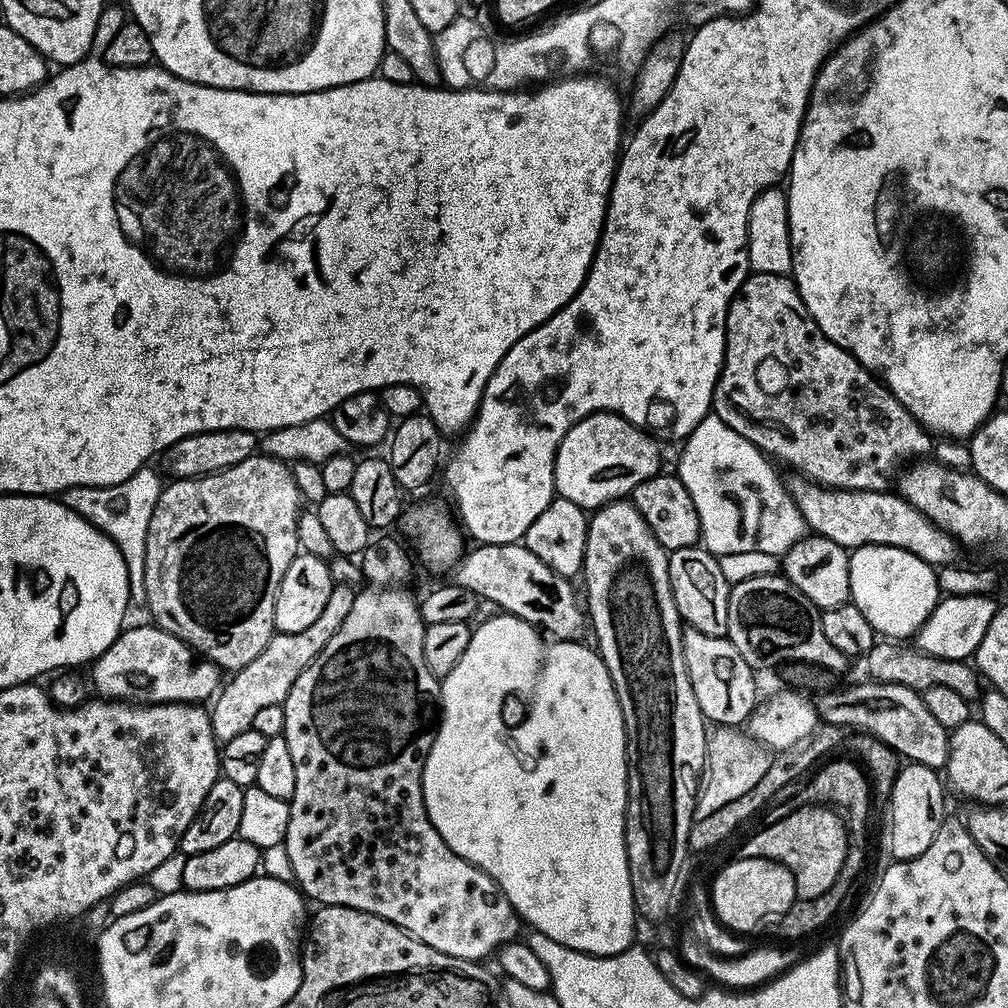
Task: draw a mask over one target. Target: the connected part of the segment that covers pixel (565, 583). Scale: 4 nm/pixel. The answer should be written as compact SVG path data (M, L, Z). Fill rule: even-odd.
M523 542L514 544L476 544L469 547L450 572L451 583L470 590L481 601L489 600L493 609L522 618L541 633L556 640L580 642L585 639L586 612L581 597L572 589L573 581L542 562Z

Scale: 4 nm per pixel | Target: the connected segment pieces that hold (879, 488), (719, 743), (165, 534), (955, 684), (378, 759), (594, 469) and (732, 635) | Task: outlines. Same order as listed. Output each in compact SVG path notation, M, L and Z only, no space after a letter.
M752 272L744 279L744 285L737 290L735 298L732 299L732 305L728 307L724 364L720 368L720 376L716 380L711 411L718 418L722 418L722 422L726 422L726 426L730 426L730 430L738 430L738 434L742 434L742 438L757 445L765 456L773 461L781 460L782 463L789 464L793 473L803 476L805 480L821 484L824 488L883 492L891 485L888 484L891 480L893 483L901 466L907 465L917 458L927 457L931 453L928 451L932 448L933 437L928 429L922 427L913 418L910 410L906 410L906 406L902 406L902 402L898 402L898 398L894 398L888 385L877 379L867 368L863 368L849 352L842 350L842 346L838 346L833 340L826 338L826 334L822 334L818 322L814 322L810 310L806 310L806 302L802 302L795 280L788 274L779 276L765 272Z
M712 726L706 731L706 767L702 773L702 787L696 798L696 809L692 812L693 821L700 821L721 809L728 802L742 798L748 790L753 790L769 769L773 757L769 749L757 744L751 736L736 726Z
M257 454L246 458L246 462L238 462L238 466L230 466L221 472L215 472L209 476L199 476L193 480L172 480L165 483L160 489L160 497L154 506L154 514L150 514L150 530L146 534L146 566L144 567L144 585L146 586L146 598L148 599L147 611L152 611L151 619L156 627L166 630L170 634L174 634L174 638L182 638L182 642L186 642L195 652L199 652L201 656L205 656L207 660L216 665L217 668L225 673L234 674L239 668L246 667L250 662L254 662L254 658L258 658L258 654L262 654L262 650L272 641L276 623L274 622L274 602L278 598L278 586L282 586L282 578L286 574L286 570L290 566L290 562L297 556L300 543L298 542L298 518L302 511L302 501L300 499L300 491L292 477L292 469L283 460L276 460L273 456Z
M877 642L873 644L868 655L863 657L862 664L872 675L869 677L878 684L906 686L921 694L930 690L930 686L946 686L957 694L962 694L962 698L969 702L975 701L982 692L981 677L971 663L950 658L934 658L908 642Z
M392 534L377 535L380 536L377 540L376 537L369 539L368 545L360 553L358 563L364 571L364 579L368 585L357 591L354 606L350 609L350 614L346 614L346 622L342 622L338 634L334 634L334 638L326 642L322 654L318 654L318 658L314 658L314 662L310 662L310 666L306 666L302 674L298 674L298 682L290 686L290 694L283 702L286 714L283 737L286 746L290 746L290 758L294 758L294 794L288 805L290 822L286 826L282 847L286 864L292 867L292 872L296 875L295 883L309 901L317 900L315 903L320 906L346 906L369 912L378 918L386 918L386 922L394 922L394 926L426 942L426 946L434 946L434 950L442 954L480 962L485 959L483 956L488 956L491 952L492 955L499 953L503 944L517 939L521 935L522 921L501 888L481 868L476 868L469 860L464 860L454 850L450 850L450 846L442 838L442 834L438 834L434 822L430 822L428 817L424 801L424 763L434 746L438 713L442 708L442 684L437 676L426 670L426 658L422 658L422 634L425 623L420 613L420 605L415 599L412 601L408 597L406 589L399 588L399 584L406 583L412 576L413 557L399 539L396 541L388 535Z
M596 412L582 418L562 438L556 451L555 495L585 510L631 497L634 486L661 471L660 448L655 443L659 444L644 429L613 412Z
M783 574L746 578L728 590L727 637L753 670L775 669L778 662L801 660L840 674L850 660L826 639L820 613L821 609L815 608Z

